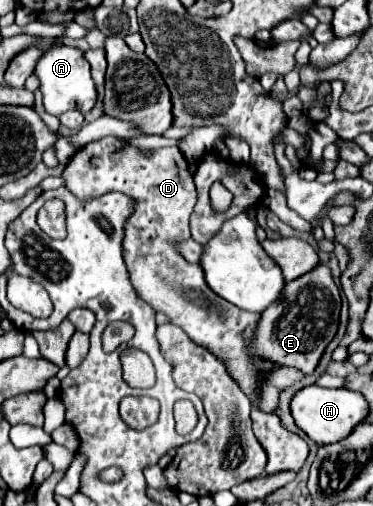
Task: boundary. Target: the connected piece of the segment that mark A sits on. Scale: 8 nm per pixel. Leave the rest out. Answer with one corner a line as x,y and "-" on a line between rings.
51,46
43,52
39,62
35,64
33,74
39,78
39,90
43,94
43,106
49,114
59,116
67,110
81,110
83,114
89,112
95,104
97,90
91,80
89,64
83,58
83,52
79,48
71,46

